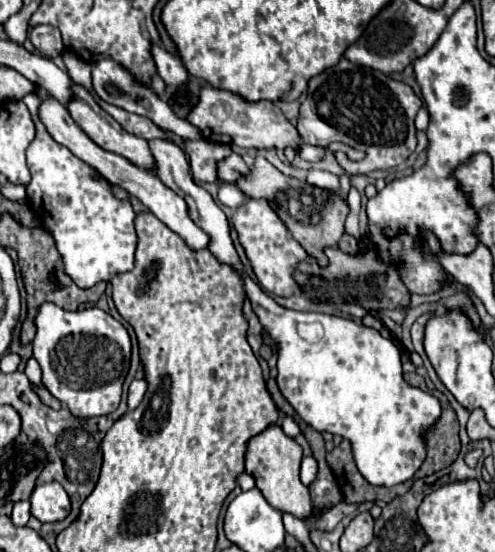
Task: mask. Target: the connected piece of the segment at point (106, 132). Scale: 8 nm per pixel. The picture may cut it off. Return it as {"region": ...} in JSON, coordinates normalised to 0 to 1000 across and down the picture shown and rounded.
{"region":[[[145,150],[145,172],[154,172],[154,179],[145,179],[145,187],[137,187],[137,205],[145,208],[149,223],[194,259],[202,263],[206,270],[214,274],[226,274],[226,277],[238,277],[246,284],[255,284],[263,295],[279,299],[279,303],[311,303],[311,284],[303,277],[303,266],[299,266],[299,255],[275,248],[275,245],[263,245],[255,241],[238,219],[230,219],[226,208],[218,208],[190,179],[190,172],[170,158],[170,154],[158,154],[158,150]]]}

